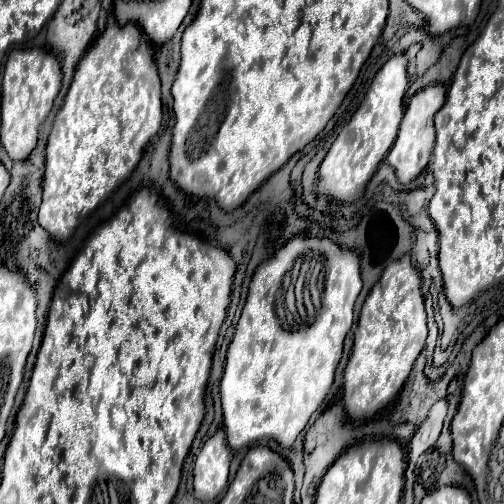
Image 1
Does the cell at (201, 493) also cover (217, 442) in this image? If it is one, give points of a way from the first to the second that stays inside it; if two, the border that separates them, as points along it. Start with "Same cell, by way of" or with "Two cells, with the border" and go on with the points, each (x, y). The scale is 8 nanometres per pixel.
Same cell, by way of (217, 454)

